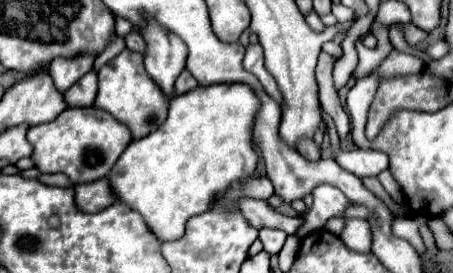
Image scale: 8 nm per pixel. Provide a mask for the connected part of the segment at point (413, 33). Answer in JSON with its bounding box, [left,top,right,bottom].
[403,24,427,46]

